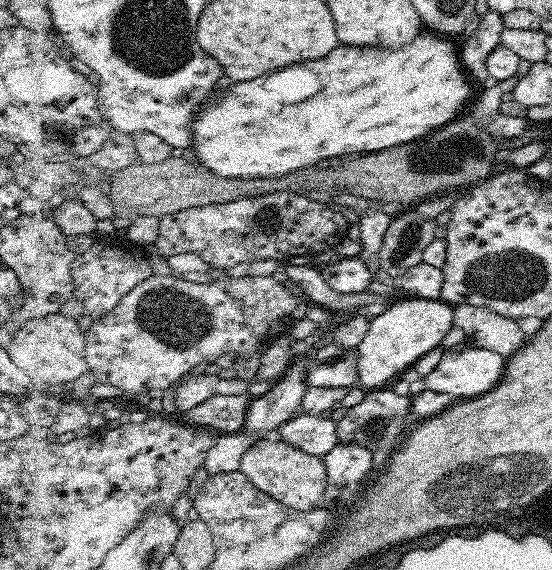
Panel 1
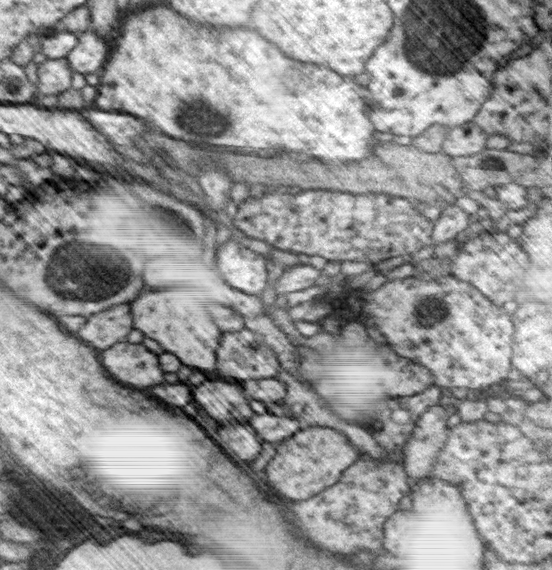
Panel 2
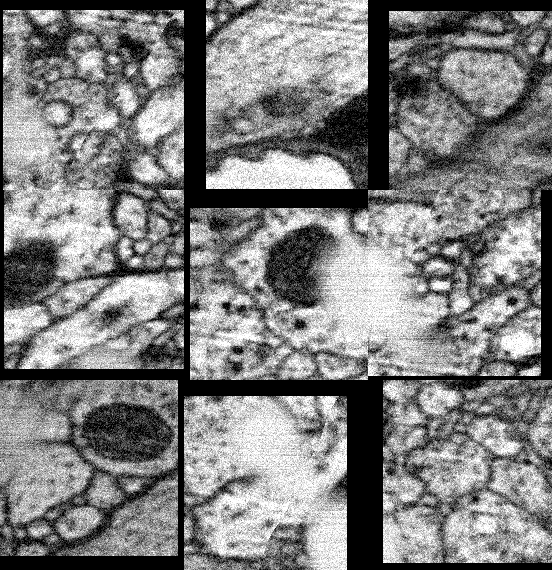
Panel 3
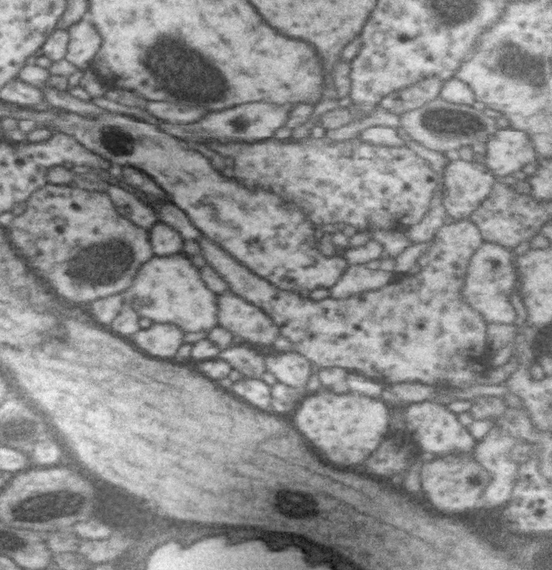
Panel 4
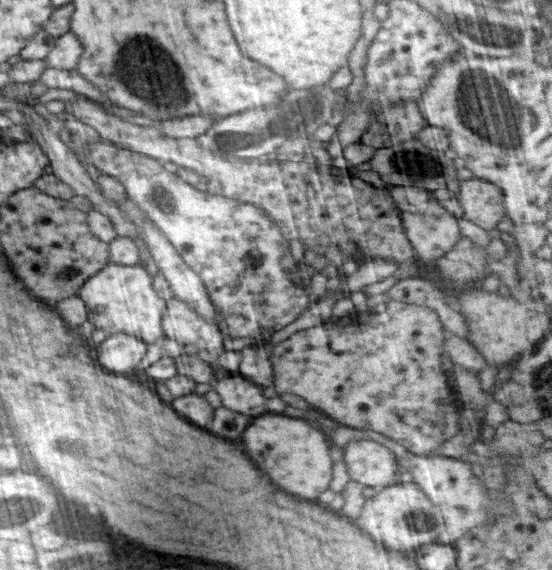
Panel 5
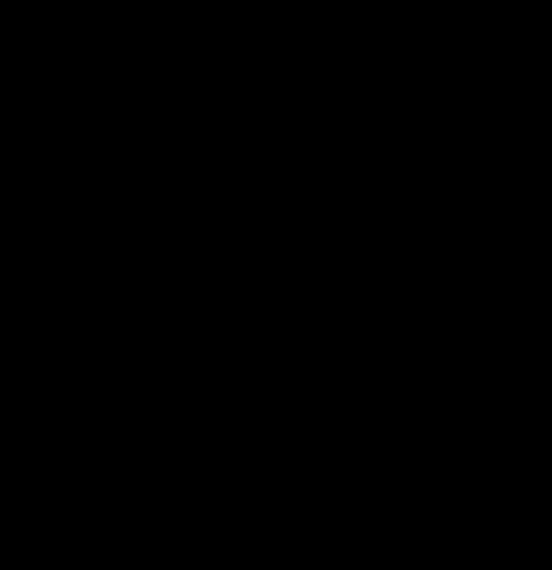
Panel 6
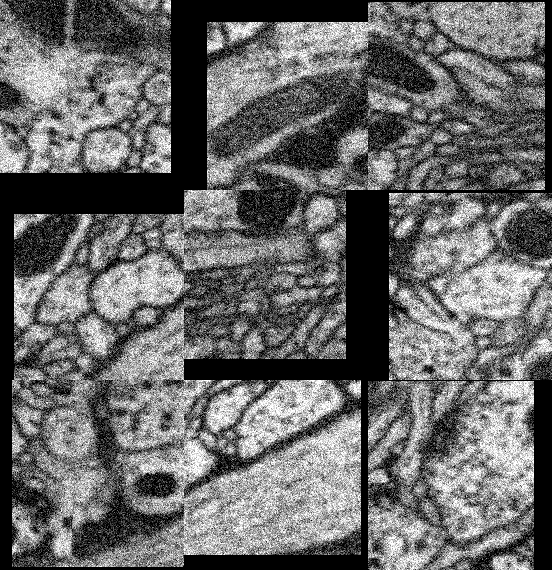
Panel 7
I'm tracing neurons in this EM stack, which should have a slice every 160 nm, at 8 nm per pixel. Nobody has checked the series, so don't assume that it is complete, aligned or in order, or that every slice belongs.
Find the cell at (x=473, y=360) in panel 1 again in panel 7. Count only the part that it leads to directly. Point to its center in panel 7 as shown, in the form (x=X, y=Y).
(x=98, y=336)

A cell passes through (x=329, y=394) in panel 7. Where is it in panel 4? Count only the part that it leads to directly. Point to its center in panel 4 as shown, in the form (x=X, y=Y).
(x=343, y=430)

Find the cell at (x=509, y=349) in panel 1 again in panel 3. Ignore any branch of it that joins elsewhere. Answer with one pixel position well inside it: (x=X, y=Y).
(x=106, y=492)

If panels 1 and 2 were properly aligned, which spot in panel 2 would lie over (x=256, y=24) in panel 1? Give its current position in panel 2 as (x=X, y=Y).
(x=332, y=19)

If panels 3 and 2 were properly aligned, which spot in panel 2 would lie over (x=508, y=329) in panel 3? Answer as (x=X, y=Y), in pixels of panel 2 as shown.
(x=253, y=344)

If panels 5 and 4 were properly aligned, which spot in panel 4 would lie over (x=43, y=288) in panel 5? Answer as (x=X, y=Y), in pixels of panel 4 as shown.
(x=84, y=279)

